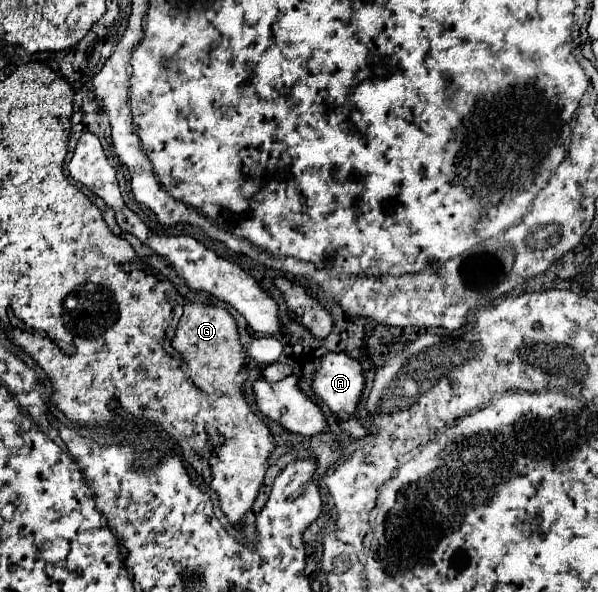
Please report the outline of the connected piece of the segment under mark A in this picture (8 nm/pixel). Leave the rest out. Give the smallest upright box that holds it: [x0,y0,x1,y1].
[313,353,365,413]

